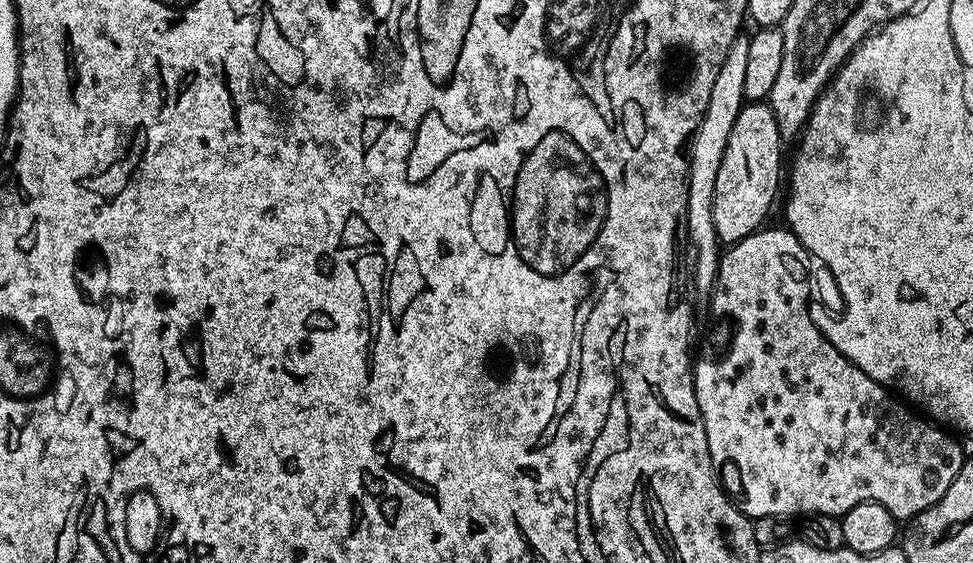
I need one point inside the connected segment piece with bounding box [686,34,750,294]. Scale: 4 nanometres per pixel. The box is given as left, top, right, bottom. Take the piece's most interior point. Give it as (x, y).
(707, 144)

